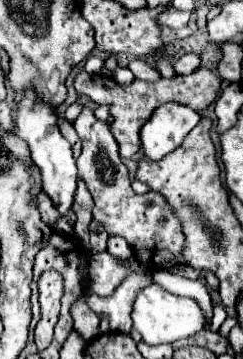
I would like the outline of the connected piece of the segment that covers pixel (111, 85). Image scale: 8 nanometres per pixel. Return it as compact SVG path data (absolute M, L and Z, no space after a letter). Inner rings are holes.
M200 67L190 75L176 75L176 79L162 77L154 83L134 79L130 85L118 85L112 77L90 75L86 71L80 71L80 75L74 79L74 87L76 87L78 95L90 97L90 101L94 101L98 105L108 105L110 115L112 115L112 125L110 125L112 135L116 135L116 141L120 145L120 155L128 159L140 149L140 129L152 117L152 113L158 105L176 101L176 103L192 107L194 111L204 111L210 103L216 101L218 91L222 87L222 77L218 73L214 73L212 69Z

